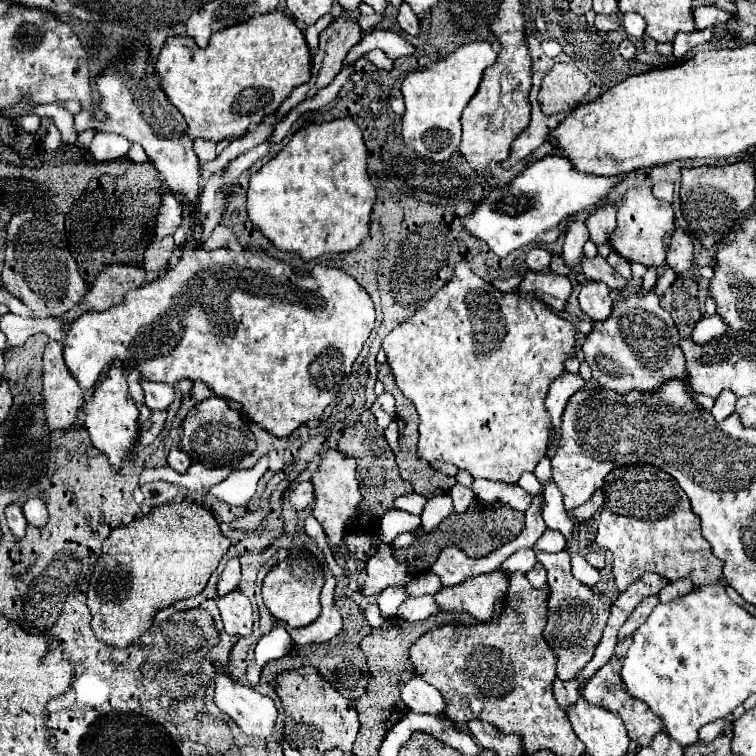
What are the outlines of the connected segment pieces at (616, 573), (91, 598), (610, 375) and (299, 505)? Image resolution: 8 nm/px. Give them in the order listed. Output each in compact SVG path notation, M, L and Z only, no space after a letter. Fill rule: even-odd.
M652 464L618 466L606 476L602 490L606 500L594 544L600 550L610 550L612 576L620 592L646 572L656 572L668 582L690 578L694 586L722 580L724 562L712 554L700 532L700 518L696 518L686 492L670 474Z
M184 500L184 502L178 502L178 504L166 504L166 506L152 508L150 514L146 514L146 516L142 516L142 518L134 518L130 524L116 528L116 530L104 540L104 544L102 544L102 554L100 554L96 566L94 566L92 580L90 580L90 590L88 590L88 608L90 608L90 614L92 614L92 622L90 622L90 624L92 624L92 630L94 630L96 638L98 638L100 642L112 646L112 648L126 648L126 646L130 646L132 642L136 642L136 640L152 626L152 620L154 620L154 616L156 616L158 610L174 604L176 600L192 598L192 596L196 596L196 594L200 594L200 592L204 590L210 574L216 570L216 566L218 566L218 562L222 560L222 556L226 554L228 546L230 546L230 540L220 534L220 526L218 526L216 518L212 516L212 512L206 510L204 506L196 504L196 502L186 502L186 500Z
M654 292L646 296L630 296L620 300L610 318L604 322L596 322L594 330L586 336L582 344L584 360L592 368L592 378L604 390L614 390L618 394L630 394L632 390L638 392L654 392L666 384L666 380L682 380L686 384L688 396L702 408L712 410L714 400L702 394L696 394L688 386L688 372L686 372L686 358L680 350L680 334L672 320L672 316L660 308L658 298Z
M300 482L292 492L290 492L290 502L296 510L304 510L308 504L314 502L314 486L312 482Z

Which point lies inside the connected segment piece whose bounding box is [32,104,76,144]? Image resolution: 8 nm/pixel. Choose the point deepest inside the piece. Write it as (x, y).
(62, 118)

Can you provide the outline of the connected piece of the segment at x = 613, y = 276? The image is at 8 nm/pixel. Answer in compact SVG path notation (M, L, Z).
M596 256L594 260L584 260L582 270L584 270L584 276L588 280L604 282L610 290L624 292L628 288L628 280L624 276L620 276L602 256Z

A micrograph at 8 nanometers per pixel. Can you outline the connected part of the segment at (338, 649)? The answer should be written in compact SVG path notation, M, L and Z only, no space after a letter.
M342 614L344 616L344 628L340 634L336 634L332 640L322 642L322 644L310 644L310 646L294 646L286 658L280 658L280 670L294 670L300 666L314 666L332 686L348 700L358 700L370 680L370 670L368 670L368 658L364 658L364 652L360 650L362 638L366 638L372 628L366 620L364 614Z

